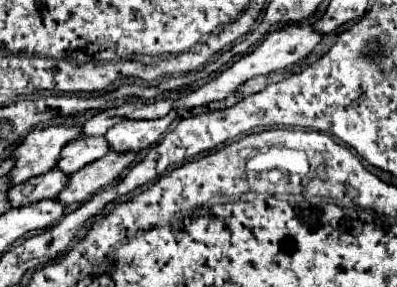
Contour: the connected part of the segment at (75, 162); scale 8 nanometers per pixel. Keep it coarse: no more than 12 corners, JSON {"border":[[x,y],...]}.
{"border":[[106,138],[70,140],[56,168],[74,174],[108,154]]}

